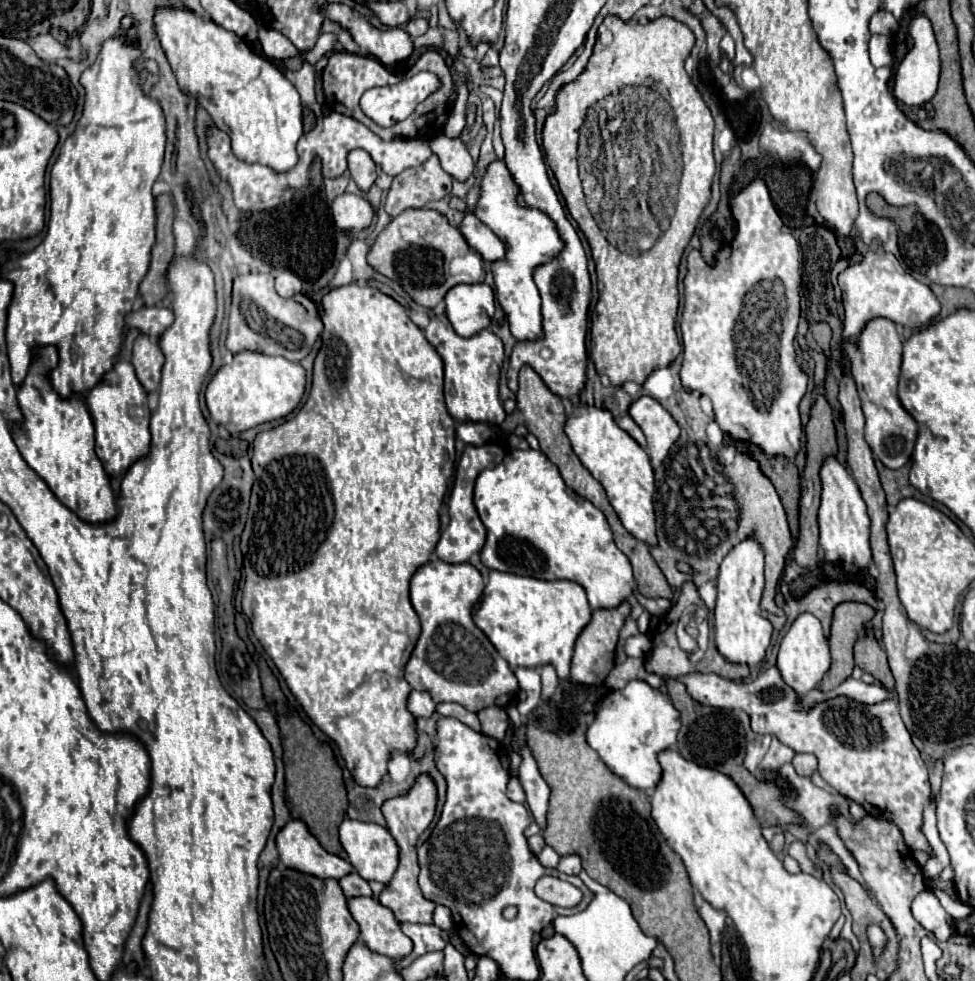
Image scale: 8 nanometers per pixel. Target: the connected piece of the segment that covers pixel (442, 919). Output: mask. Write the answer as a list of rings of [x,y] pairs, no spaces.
[[[437,904],[437,908],[435,908],[435,914],[433,914],[433,922],[435,922],[439,928],[443,928],[443,930],[449,930],[449,928],[453,928],[451,910],[449,910],[447,906],[441,906],[441,904]]]

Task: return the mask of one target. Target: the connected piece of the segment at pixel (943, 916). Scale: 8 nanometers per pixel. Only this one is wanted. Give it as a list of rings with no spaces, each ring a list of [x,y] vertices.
[[[929,888],[915,896],[915,900],[911,904],[911,910],[913,910],[915,920],[925,930],[929,930],[929,932],[935,934],[937,942],[945,942],[953,934],[951,924],[947,920],[947,912],[943,910],[943,906],[939,904],[937,896]]]

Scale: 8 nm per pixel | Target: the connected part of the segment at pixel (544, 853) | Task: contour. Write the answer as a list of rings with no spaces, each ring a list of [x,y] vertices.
[[[545,846],[537,858],[545,868],[555,868],[557,862],[559,862],[559,854],[551,846]]]

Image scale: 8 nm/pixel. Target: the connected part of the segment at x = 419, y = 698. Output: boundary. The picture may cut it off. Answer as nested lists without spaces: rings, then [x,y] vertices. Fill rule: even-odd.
[[[413,690],[407,700],[407,708],[415,718],[431,718],[435,712],[435,702],[427,692],[417,692]]]

